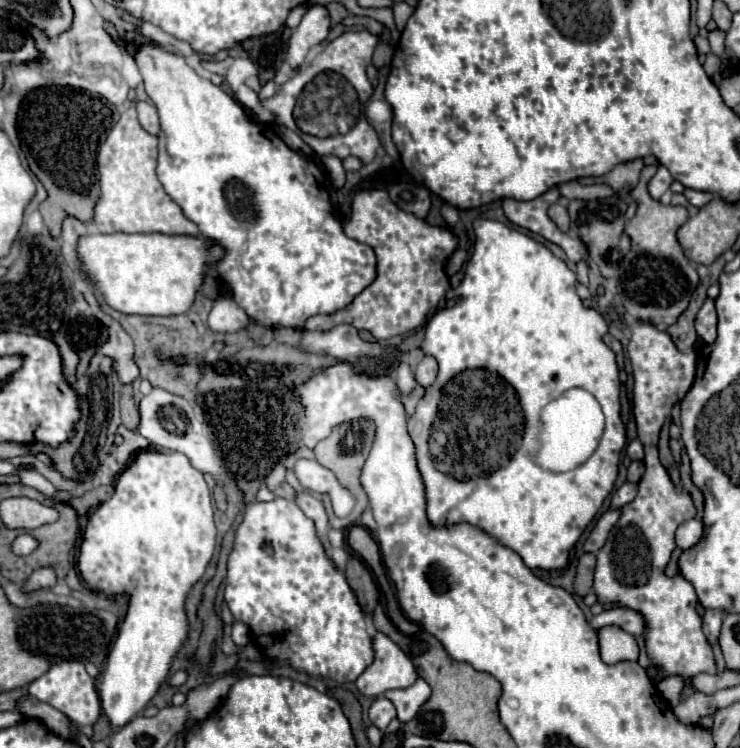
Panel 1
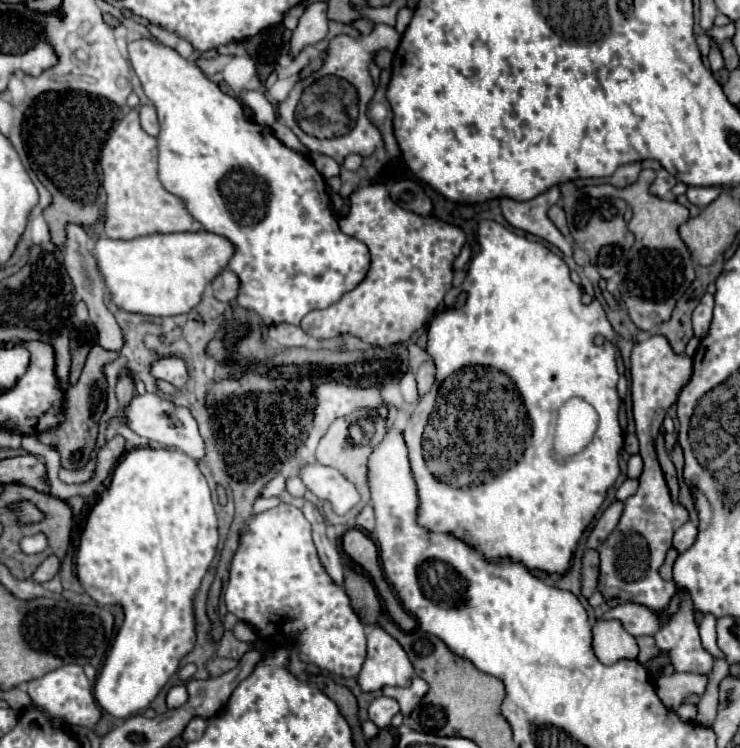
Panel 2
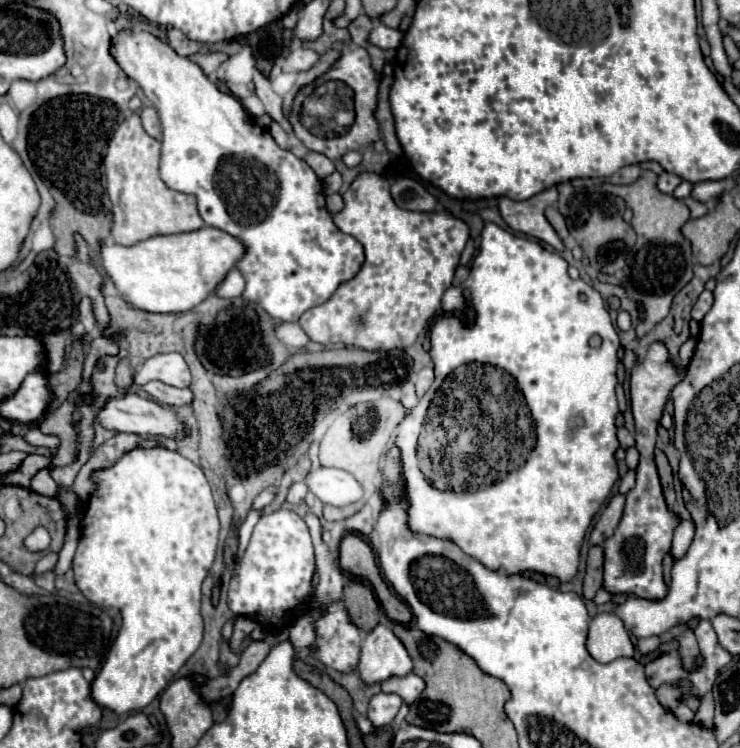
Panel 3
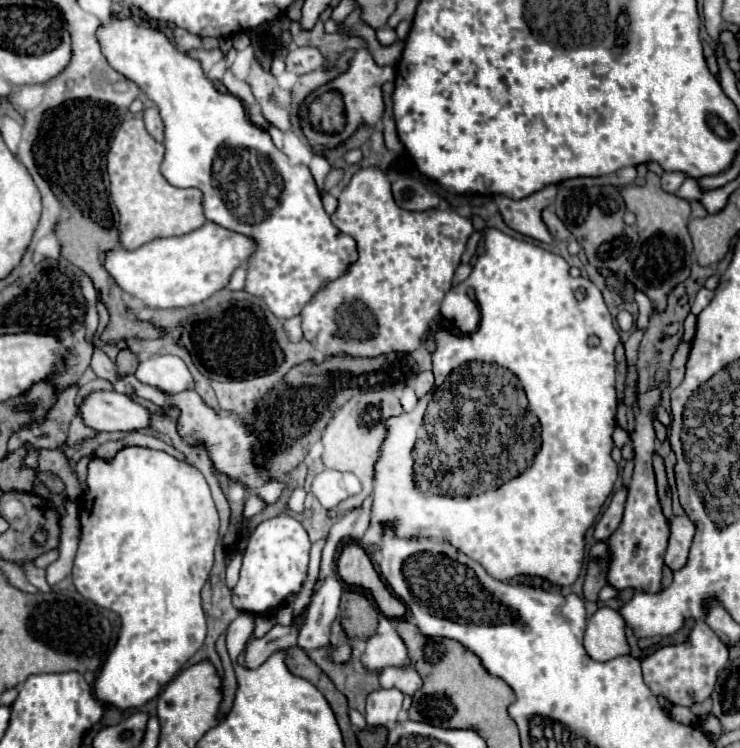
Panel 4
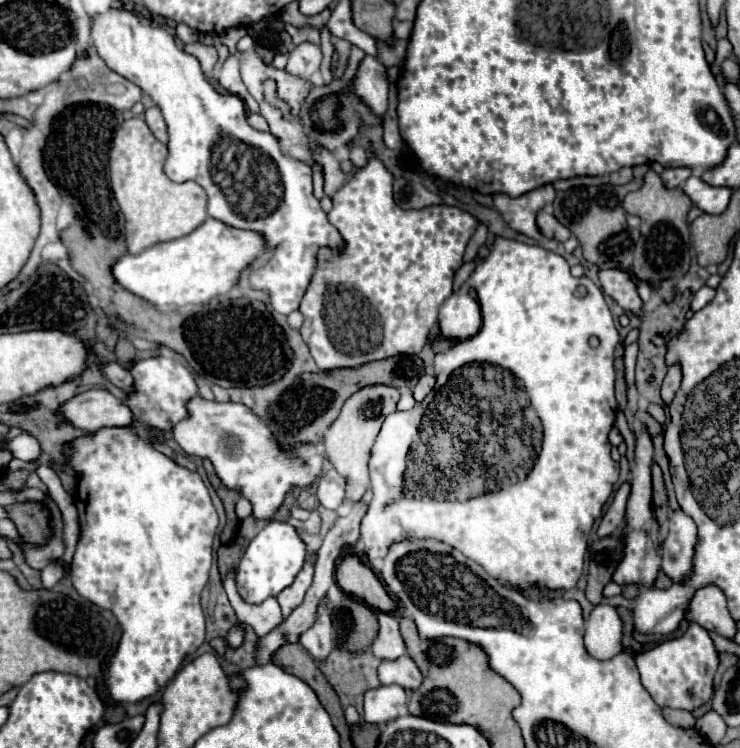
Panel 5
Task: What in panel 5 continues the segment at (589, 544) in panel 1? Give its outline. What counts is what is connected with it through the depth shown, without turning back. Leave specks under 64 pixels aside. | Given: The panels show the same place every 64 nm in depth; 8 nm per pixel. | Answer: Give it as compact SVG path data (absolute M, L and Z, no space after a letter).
M622 484L622 486L618 488L618 492L614 494L614 500L612 500L612 504L608 506L608 510L606 510L606 514L604 514L604 518L602 518L600 526L598 526L598 532L596 532L600 538L604 538L604 536L608 536L608 534L614 534L614 532L622 526L628 494L630 494L630 484Z

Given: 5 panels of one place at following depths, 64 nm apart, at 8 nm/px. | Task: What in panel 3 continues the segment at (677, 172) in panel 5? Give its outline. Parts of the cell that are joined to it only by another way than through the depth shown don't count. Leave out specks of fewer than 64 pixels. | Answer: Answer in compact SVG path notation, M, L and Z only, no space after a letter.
M662 172L660 176L658 176L658 190L662 192L662 194L672 194L674 192L674 188L680 184L682 180L678 178L678 176L674 176L674 174L668 174L668 172Z

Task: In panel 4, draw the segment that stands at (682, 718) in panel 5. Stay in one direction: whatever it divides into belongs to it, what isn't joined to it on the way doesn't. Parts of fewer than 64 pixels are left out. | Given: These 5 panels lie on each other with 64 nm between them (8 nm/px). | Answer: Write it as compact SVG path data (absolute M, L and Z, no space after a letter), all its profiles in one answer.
M674 706L672 710L670 710L670 716L676 720L676 722L680 722L680 724L696 724L696 716L690 712L690 708L686 708L686 706Z

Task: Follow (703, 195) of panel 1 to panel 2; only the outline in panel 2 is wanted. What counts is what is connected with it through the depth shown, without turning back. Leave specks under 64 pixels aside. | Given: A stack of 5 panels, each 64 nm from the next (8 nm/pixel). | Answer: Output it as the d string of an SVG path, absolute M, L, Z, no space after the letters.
M692 186L692 188L686 190L688 200L690 200L692 204L700 206L700 208L704 208L704 206L708 206L712 200L716 200L718 194L720 194L720 188L712 188L712 186L706 186L706 188L696 188L696 186Z

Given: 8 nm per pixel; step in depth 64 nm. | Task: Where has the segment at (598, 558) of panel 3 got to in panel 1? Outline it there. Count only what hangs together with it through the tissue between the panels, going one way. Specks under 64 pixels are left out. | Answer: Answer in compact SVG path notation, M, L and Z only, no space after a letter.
M582 554L580 556L578 568L576 568L576 578L574 578L574 592L578 596L586 596L592 590L594 566L596 566L596 556L594 554Z

